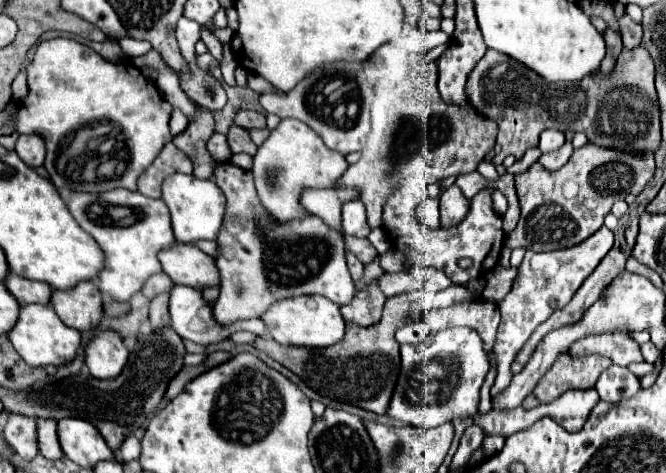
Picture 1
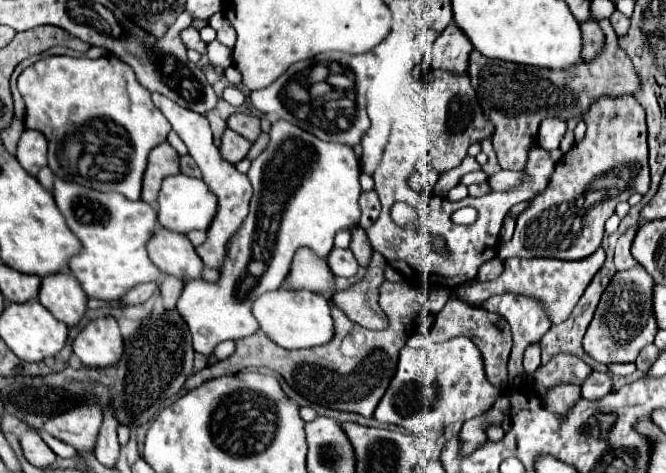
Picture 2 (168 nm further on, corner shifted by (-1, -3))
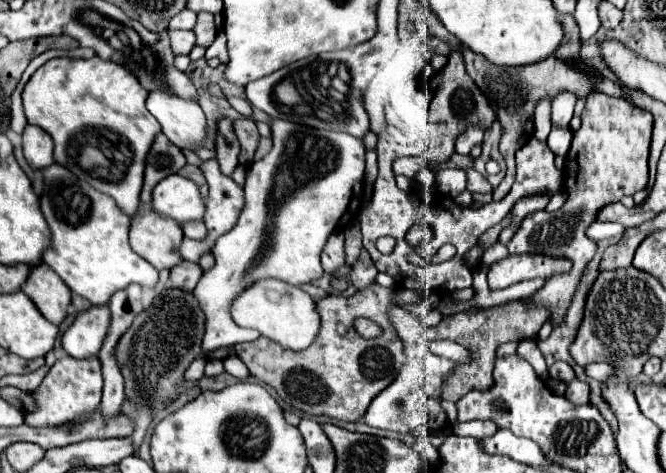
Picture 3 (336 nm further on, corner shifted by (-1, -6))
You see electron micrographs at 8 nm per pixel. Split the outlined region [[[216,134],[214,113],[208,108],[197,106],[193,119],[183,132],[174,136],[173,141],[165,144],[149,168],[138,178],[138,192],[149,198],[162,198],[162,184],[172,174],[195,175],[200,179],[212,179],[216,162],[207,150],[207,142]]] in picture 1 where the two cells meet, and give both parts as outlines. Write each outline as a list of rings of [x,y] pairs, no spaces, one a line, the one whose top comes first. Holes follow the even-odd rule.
[[[197,106],[189,125],[173,138],[173,144],[193,161],[193,175],[196,178],[213,178],[216,162],[207,150],[207,142],[213,134],[216,134],[213,111]]]
[[[165,144],[149,168],[138,178],[138,192],[149,198],[162,198],[162,184],[172,174],[193,175],[193,161],[173,144]]]

